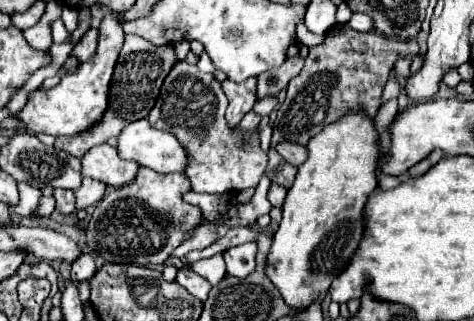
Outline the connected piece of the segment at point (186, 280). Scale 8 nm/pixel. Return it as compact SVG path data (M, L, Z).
M179 268L179 274L177 274L177 282L197 300L205 302L207 296L209 296L209 290L213 288L203 276L187 270L187 268Z

